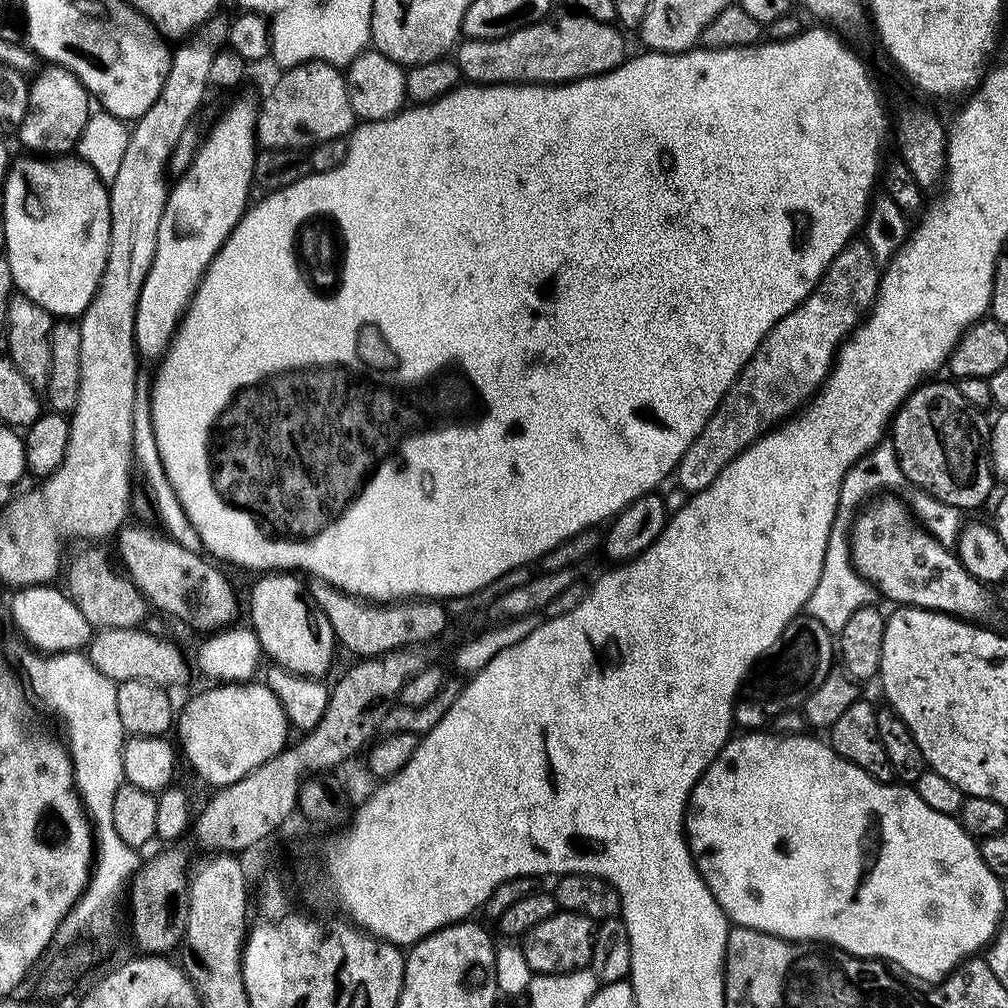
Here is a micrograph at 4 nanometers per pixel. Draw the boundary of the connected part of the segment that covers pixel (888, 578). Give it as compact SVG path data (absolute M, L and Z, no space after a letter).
M881 494L871 502L863 505L857 511L856 518L852 522L852 530L850 533L850 543L852 546L852 564L858 570L858 574L863 578L863 580L868 581L872 585L873 589L877 593L880 592L888 600L893 600L893 605L896 606L911 606L913 608L928 608L931 612L947 612L949 616L955 616L959 619L966 620L969 622L975 622L980 626L988 626L993 622L992 620L992 611L995 608L998 608L998 596L995 591L989 585L983 584L978 578L974 578L974 574L970 574L966 570L966 566L962 566L962 562L958 559L955 554L955 551L949 545L938 542L934 539L929 532L925 532L923 527L918 526L918 521L909 505L904 504L899 500L899 495L896 494Z

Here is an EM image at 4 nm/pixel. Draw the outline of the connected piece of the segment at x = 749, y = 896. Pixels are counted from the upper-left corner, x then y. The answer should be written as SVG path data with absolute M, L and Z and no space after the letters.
M748 730L740 735L744 736L733 735L716 761L700 775L684 812L684 834L688 837L692 861L696 863L710 894L714 894L718 906L722 906L733 925L762 930L784 940L832 944L865 960L891 962L901 973L909 972L904 974L917 976L912 978L920 982L939 982L951 974L962 960L975 957L981 950L988 948L1000 931L1001 916L1006 911L1005 885L999 876L992 873L990 866L986 866L979 843L968 835L956 816L930 810L930 806L918 798L915 787L876 780L866 774L866 770L858 770L858 766L846 762L823 739L815 740L809 734L777 734L771 730Z

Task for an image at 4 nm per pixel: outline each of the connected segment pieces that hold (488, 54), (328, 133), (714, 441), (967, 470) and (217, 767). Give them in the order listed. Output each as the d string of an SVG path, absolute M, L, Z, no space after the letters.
M579 11L553 14L547 20L526 26L522 30L514 30L506 38L497 40L461 39L454 48L454 59L460 67L460 75L465 81L474 84L566 84L573 80L584 80L587 76L600 76L604 72L614 70L624 63L625 33L619 27L602 22L594 22L594 18Z
M311 60L279 73L276 85L269 90L258 104L256 113L256 143L260 148L299 148L311 149L313 144L326 142L330 138L347 137L358 118L350 106L350 94L345 73L335 64L321 60Z
M849 242L830 262L830 266L822 274L822 278L812 287L812 293L786 318L779 320L766 334L766 338L754 350L754 354L746 362L744 369L738 374L736 381L728 388L720 405L706 422L702 434L694 438L694 442L682 454L674 473L678 487L687 494L695 494L706 490L718 474L735 456L742 454L751 444L766 432L784 423L785 420L797 415L808 401L824 386L841 344L851 336L864 317L876 303L876 292L880 288L882 275L881 265L876 256L868 249L867 243Z
M925 382L916 388L907 398L904 399L903 404L900 405L900 409L896 411L895 416L892 417L892 423L890 425L890 443L892 449L896 451L896 457L898 458L898 466L902 470L905 481L913 489L926 492L928 495L938 498L942 502L946 502L950 506L961 510L967 510L967 508L980 508L988 500L988 495L992 492L992 483L994 483L994 477L992 474L992 459L988 456L988 432L986 431L986 420L982 417L981 409L974 407L970 402L966 402L966 398L962 398L959 387L955 383L952 384L932 384L933 382Z
M220 682L208 687L212 688L190 697L184 709L181 712L179 709L174 720L174 732L180 735L178 744L183 755L184 752L188 755L189 766L206 783L212 784L213 789L225 788L230 782L238 782L238 778L250 774L250 770L262 766L268 759L274 758L274 754L281 752L289 743L290 725L282 710L282 702L274 698L274 690L270 690L263 682Z

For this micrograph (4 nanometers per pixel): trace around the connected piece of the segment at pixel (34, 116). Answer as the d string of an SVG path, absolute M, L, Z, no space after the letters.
M45 65L29 83L30 102L26 116L16 130L25 151L38 156L64 156L80 140L92 113L92 96L75 74L60 65Z

